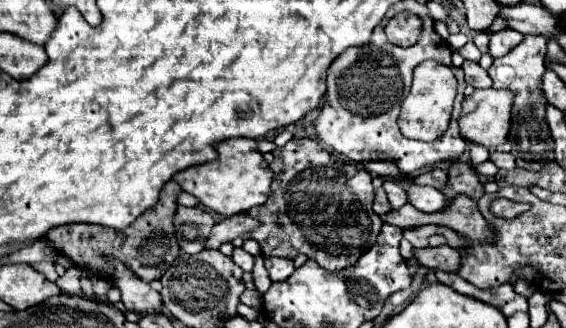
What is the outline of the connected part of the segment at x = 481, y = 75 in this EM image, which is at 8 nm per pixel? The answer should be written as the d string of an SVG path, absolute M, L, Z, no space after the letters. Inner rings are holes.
M465 61L461 67L465 71L467 85L473 85L475 89L487 89L487 87L491 87L491 77L489 77L489 73L485 69L479 67L479 63Z

